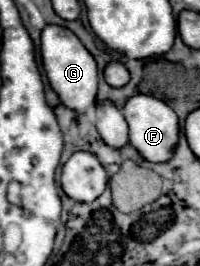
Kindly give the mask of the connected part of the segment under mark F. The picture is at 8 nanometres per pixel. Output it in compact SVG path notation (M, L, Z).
M137 94L127 100L123 106L123 116L129 124L129 144L147 160L147 162L167 162L173 156L173 150L179 142L179 122L177 114L163 102L153 96Z

